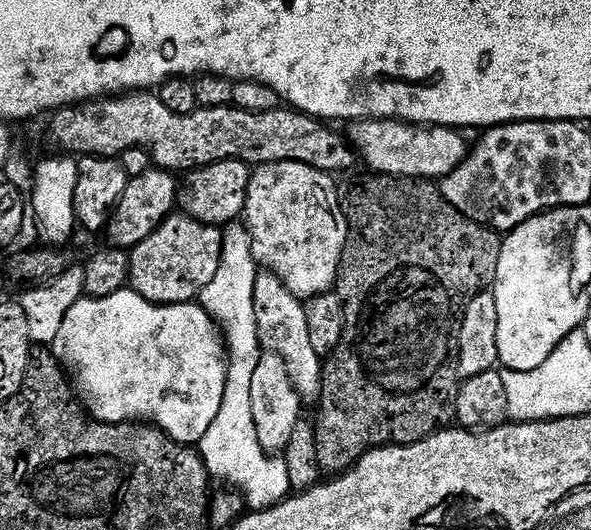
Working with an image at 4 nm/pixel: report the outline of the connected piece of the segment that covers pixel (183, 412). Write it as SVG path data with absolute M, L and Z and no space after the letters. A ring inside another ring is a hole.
M130 288L121 289L104 299L81 297L69 308L61 323L53 345L54 361L63 367L68 379L77 387L83 409L98 422L150 424L165 431L174 442L194 447L221 411L227 388L229 358L221 331L210 314L203 318L203 354L191 354L191 370L187 370L187 354L183 354L183 370L179 370L179 366L171 366L171 370L167 370L167 366L139 366L143 358L131 350L131 338L123 334L123 318L127 318L131 310L147 310L147 306L139 302L139 294Z

